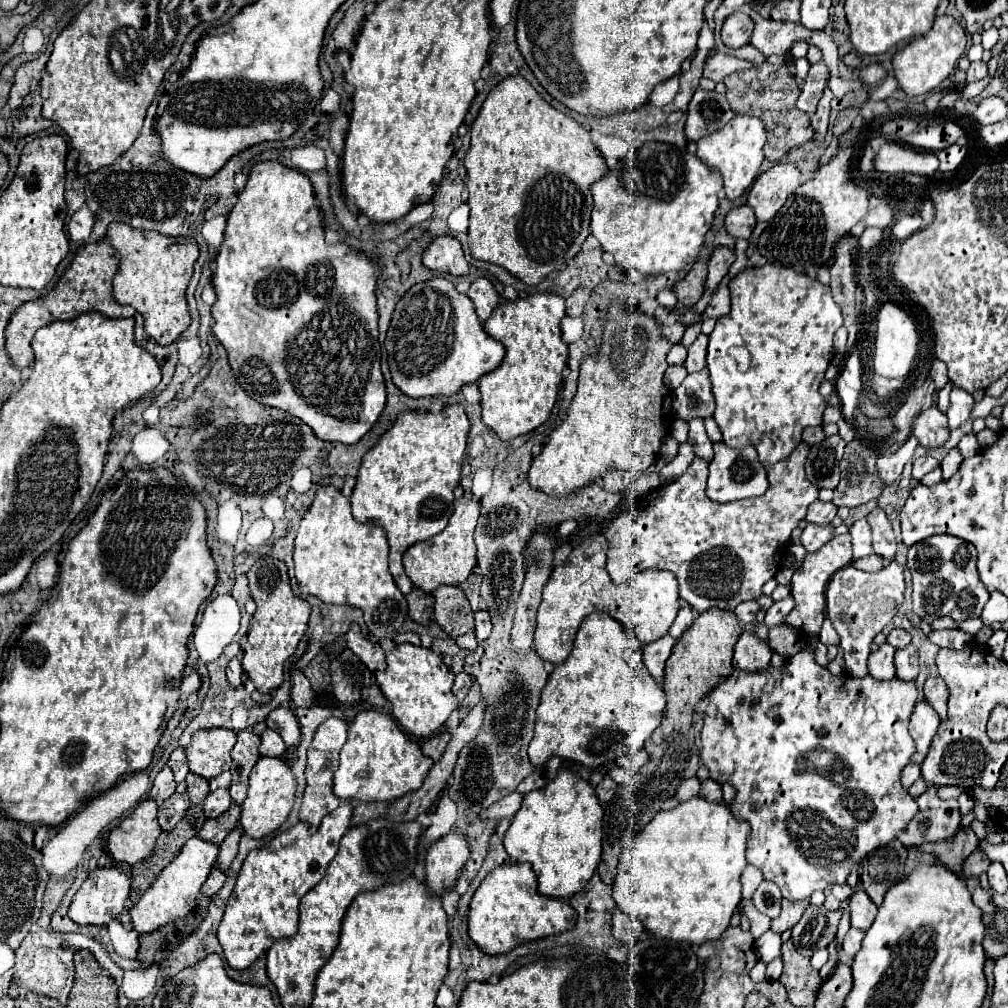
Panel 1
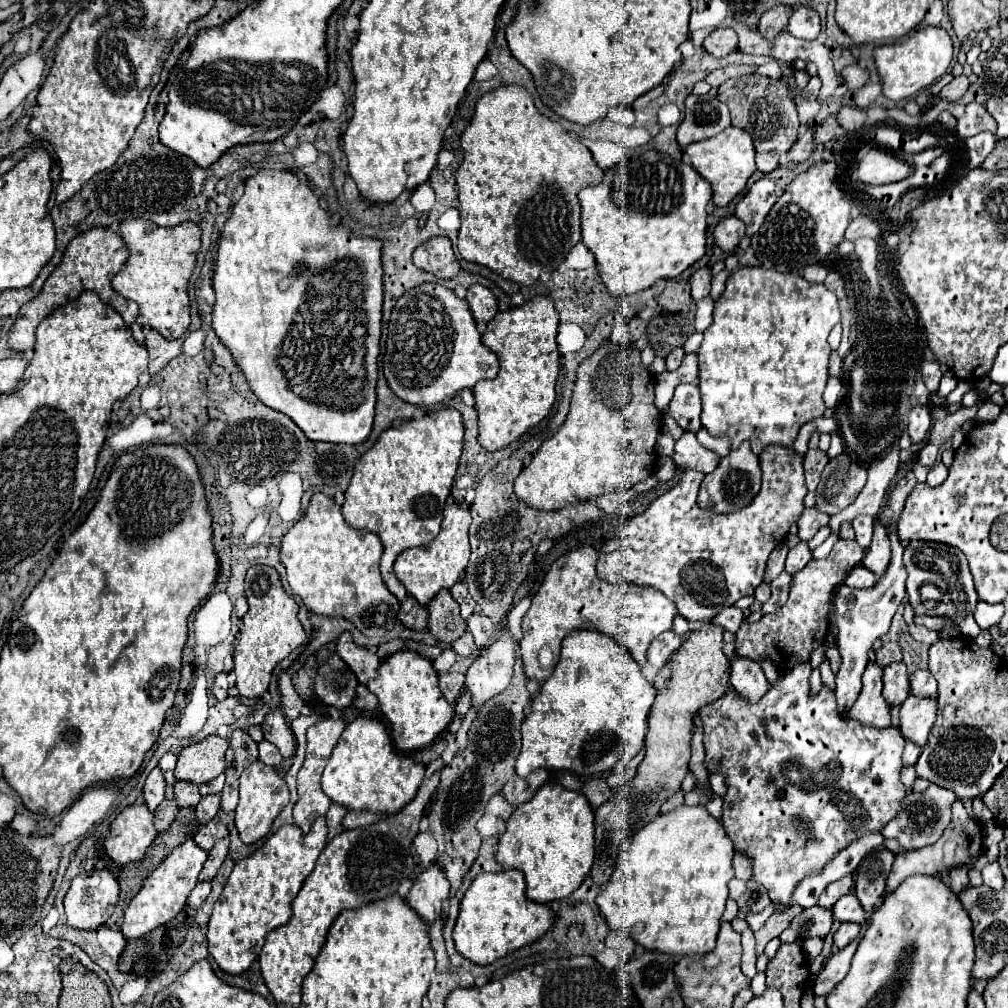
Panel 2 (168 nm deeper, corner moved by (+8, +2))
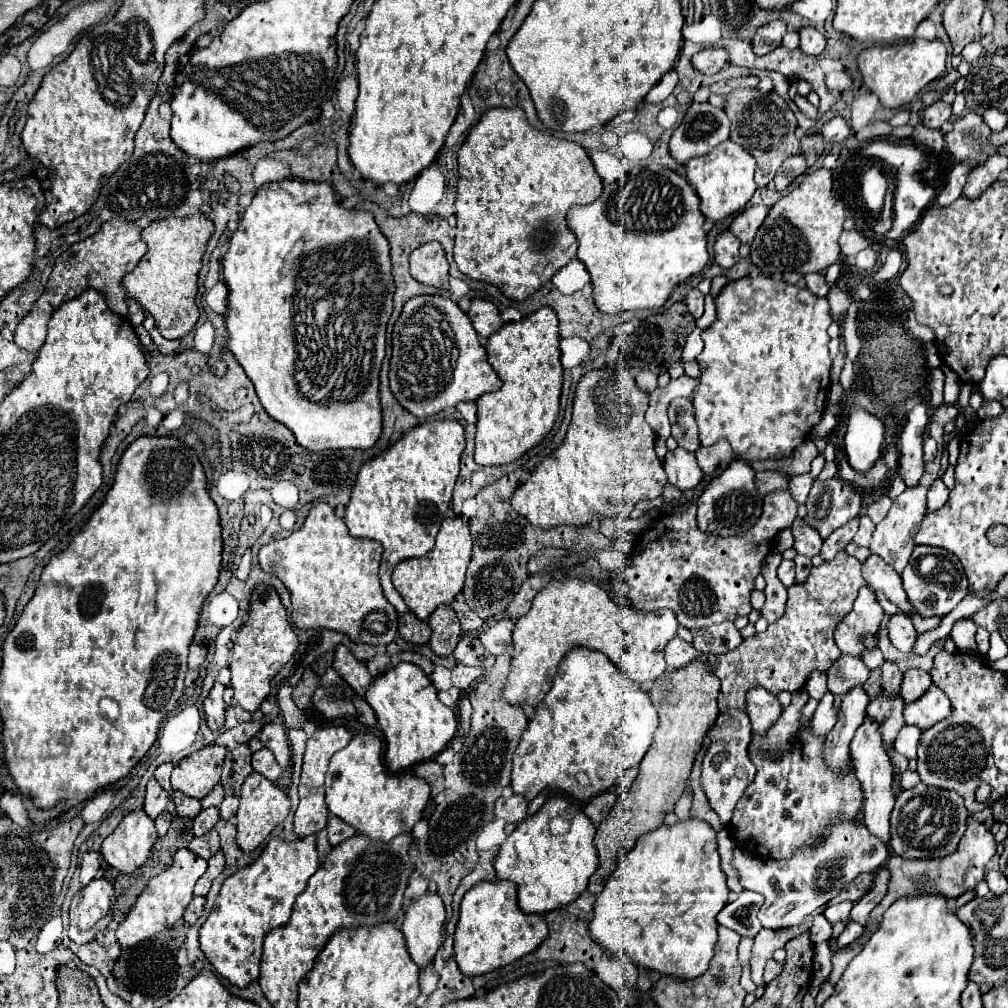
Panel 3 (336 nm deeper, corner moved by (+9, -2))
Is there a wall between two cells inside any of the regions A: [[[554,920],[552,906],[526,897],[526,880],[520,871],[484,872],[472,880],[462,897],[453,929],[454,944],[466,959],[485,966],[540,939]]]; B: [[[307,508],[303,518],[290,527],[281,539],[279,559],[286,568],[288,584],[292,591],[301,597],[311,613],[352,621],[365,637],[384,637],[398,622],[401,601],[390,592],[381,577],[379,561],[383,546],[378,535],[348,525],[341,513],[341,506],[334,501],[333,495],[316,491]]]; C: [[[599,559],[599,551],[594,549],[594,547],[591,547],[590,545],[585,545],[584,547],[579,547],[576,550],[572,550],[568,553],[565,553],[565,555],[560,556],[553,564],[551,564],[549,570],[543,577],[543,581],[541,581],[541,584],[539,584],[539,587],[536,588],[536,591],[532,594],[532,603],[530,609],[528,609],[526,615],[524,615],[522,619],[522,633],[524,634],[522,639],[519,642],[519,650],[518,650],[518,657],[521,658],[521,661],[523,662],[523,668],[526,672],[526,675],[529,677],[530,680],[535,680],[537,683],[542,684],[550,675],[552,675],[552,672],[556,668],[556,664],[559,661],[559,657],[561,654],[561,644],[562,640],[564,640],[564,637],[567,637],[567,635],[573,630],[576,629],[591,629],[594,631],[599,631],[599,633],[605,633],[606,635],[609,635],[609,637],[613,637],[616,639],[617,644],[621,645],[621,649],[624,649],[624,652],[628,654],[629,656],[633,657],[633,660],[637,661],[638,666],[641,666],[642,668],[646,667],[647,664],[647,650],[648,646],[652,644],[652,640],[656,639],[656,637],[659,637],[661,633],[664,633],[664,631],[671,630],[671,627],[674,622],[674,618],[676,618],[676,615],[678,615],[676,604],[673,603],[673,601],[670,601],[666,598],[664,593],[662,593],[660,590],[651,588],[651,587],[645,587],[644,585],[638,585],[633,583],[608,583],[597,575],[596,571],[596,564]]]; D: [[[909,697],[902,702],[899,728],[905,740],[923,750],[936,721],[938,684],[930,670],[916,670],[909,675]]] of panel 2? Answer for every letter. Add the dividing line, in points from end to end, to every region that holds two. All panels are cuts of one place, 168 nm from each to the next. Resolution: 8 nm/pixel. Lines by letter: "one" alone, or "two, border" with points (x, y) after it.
A: one
B: one
C: one
D: two, border (911, 694), (924, 697), (936, 700)

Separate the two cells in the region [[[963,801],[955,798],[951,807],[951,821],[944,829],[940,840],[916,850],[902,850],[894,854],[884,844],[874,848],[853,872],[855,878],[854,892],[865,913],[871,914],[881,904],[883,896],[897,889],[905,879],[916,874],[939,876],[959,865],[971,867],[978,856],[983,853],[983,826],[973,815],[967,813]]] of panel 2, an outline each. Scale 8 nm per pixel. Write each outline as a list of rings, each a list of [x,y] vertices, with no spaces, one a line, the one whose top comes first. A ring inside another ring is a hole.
[[[955,798],[951,807],[951,821],[947,828],[944,829],[940,840],[923,847],[923,849],[916,850],[902,850],[896,854],[894,864],[890,874],[888,874],[887,886],[885,894],[891,893],[897,889],[900,883],[905,879],[916,874],[939,876],[944,875],[945,872],[952,870],[952,868],[959,867],[959,865],[967,865],[971,867],[978,856],[983,853],[983,826],[981,826],[973,815],[967,813],[964,808],[963,801]]]
[[[882,844],[874,848],[853,872],[854,892],[865,913],[871,914],[881,904],[895,858],[896,854]]]

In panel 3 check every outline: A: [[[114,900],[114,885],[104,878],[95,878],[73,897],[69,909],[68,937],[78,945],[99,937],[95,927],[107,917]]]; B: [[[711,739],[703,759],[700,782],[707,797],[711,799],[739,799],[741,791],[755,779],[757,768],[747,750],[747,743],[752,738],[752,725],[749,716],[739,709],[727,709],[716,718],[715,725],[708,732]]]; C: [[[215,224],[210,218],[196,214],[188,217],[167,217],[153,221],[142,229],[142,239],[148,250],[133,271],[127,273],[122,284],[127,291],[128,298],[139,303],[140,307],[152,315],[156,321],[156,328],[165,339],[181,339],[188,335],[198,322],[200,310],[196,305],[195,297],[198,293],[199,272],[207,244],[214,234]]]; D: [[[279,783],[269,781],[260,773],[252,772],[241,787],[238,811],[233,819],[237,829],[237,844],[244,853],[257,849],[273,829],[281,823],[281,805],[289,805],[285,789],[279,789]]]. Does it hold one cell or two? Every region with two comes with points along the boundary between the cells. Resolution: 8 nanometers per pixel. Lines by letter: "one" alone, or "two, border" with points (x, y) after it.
A: one
B: one
C: one
D: one

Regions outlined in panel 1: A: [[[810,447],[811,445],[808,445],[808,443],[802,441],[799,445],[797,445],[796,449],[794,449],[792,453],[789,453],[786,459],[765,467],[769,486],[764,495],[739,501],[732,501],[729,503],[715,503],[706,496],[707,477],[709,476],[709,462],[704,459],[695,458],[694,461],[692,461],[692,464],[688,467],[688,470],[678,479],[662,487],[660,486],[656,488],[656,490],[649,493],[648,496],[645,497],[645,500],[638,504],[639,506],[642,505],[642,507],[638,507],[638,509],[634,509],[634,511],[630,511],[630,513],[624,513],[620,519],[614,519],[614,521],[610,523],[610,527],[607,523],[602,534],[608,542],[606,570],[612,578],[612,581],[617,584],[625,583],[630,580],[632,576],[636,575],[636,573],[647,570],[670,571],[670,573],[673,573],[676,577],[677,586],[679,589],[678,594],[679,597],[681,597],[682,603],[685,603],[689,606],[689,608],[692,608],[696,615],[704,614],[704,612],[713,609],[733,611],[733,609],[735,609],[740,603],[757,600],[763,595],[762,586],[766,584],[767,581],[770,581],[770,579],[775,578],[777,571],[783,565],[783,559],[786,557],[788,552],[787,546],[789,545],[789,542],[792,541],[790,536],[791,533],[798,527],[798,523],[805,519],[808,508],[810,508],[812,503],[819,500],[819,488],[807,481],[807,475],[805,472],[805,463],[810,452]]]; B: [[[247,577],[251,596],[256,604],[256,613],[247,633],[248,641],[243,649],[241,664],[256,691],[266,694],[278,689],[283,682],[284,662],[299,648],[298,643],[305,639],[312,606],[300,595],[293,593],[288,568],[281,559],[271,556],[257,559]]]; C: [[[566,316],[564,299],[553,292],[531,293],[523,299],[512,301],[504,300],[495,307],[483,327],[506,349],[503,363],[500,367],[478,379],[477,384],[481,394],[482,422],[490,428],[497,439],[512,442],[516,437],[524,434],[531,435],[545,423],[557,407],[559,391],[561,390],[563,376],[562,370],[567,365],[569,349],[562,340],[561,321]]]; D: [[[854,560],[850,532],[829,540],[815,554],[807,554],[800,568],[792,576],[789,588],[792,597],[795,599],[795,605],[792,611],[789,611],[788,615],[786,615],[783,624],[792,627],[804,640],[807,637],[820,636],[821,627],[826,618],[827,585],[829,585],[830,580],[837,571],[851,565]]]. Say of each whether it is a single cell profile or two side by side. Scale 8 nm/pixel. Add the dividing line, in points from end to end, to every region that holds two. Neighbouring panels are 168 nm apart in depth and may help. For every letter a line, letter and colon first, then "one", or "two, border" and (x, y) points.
A: one
B: one
C: one
D: one

